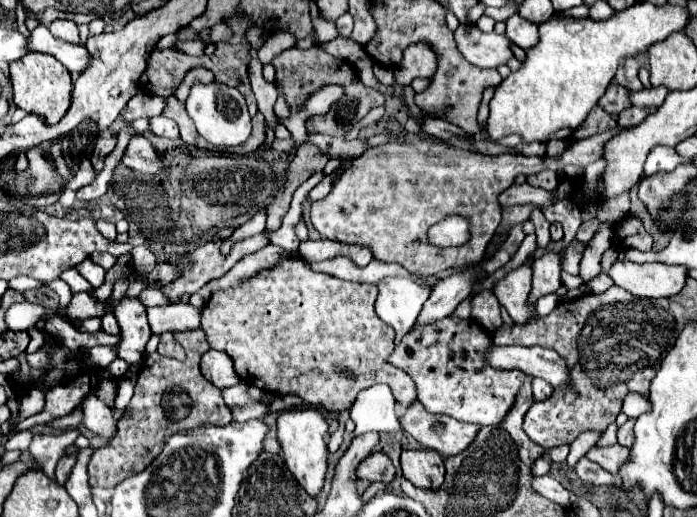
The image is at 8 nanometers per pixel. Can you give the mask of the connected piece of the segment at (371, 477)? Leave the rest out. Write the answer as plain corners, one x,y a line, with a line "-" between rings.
371,453
367,459
361,461
361,467
357,467
357,479
361,481
391,483
393,477
395,477
395,467
385,453

